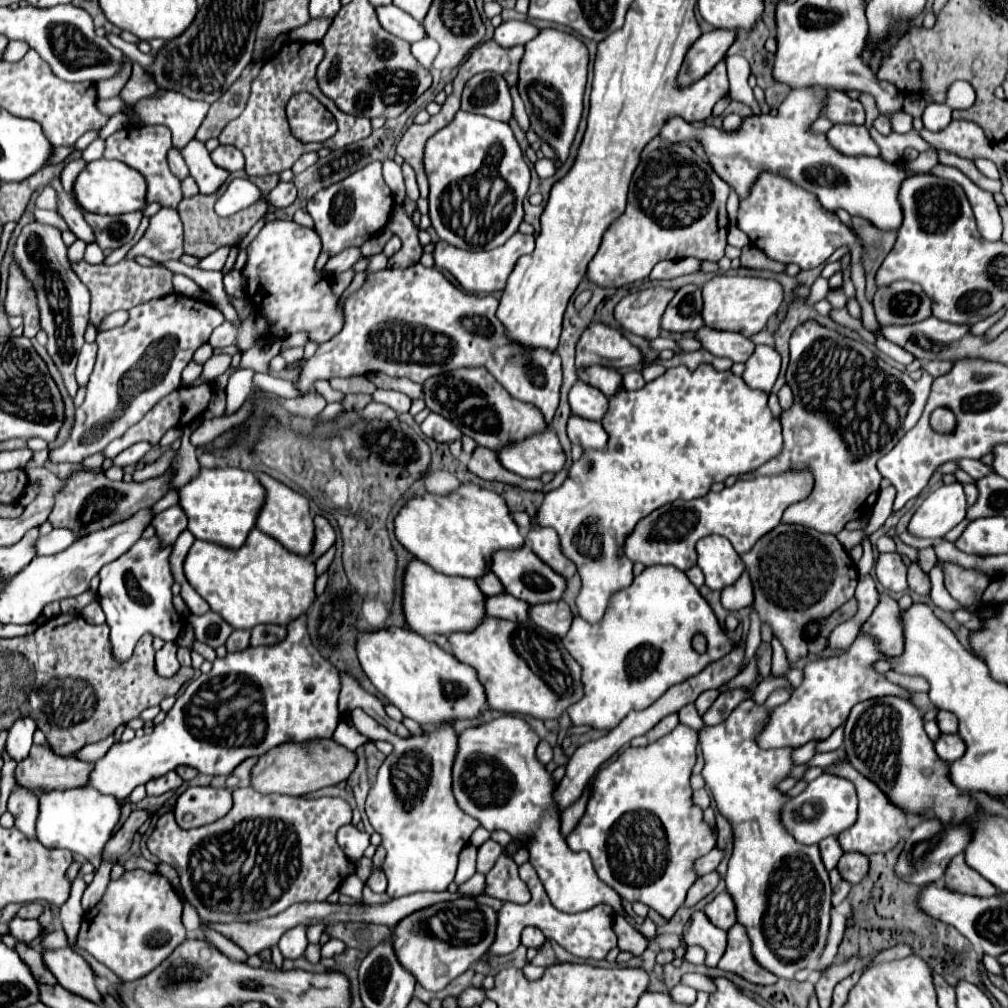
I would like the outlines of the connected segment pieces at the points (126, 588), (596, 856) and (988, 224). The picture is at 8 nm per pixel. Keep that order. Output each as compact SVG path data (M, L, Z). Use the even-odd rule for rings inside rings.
M140 538L128 552L108 564L108 572L100 572L98 602L106 614L106 624L110 626L110 644L112 656L116 662L130 660L136 642L140 636L152 634L164 642L176 640L184 628L182 616L172 604L172 572L170 572L170 554L172 548L160 550L160 540Z
M680 724L654 744L644 748L626 748L614 762L596 774L586 814L566 838L566 844L574 852L586 850L590 854L594 870L602 882L612 886L628 902L640 900L664 918L674 916L674 912L684 904L688 888L698 878L692 870L692 862L716 846L716 834L702 820L702 810L692 804L690 774L696 764L696 746L698 732Z
M938 164L938 166L932 168L932 174L940 176L940 178L950 178L950 180L958 182L964 188L964 192L966 192L966 196L968 196L968 200L972 204L976 222L978 222L978 230L986 240L998 240L1002 236L1000 212L998 212L998 206L996 206L994 196L990 192L976 186L966 174L962 174L954 166Z

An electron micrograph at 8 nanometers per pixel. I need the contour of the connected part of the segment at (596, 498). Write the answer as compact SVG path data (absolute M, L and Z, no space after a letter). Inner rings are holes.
M700 364L696 370L688 370L686 366L676 366L676 368L670 368L666 370L660 378L648 382L644 388L636 390L636 392L630 392L630 390L620 390L616 396L610 398L610 406L608 406L608 414L602 418L602 426L606 428L610 440L608 440L608 446L604 450L594 450L594 452L584 452L582 458L578 462L572 464L570 468L570 476L564 480L564 484L552 492L546 494L540 510L538 510L538 524L540 526L552 526L558 534L560 534L560 542L562 542L562 552L576 564L580 576L582 576L582 590L576 598L576 606L578 606L578 614L586 620L586 622L600 622L604 618L604 612L608 608L608 600L628 588L632 584L632 562L622 554L622 544L624 544L624 538L634 530L636 522L644 516L648 516L652 510L668 504L668 502L674 502L674 500L692 500L692 498L700 498L704 496L710 486L714 482L724 482L728 476L738 476L738 474L744 474L744 472L750 472L750 470L756 470L758 466L766 464L768 460L776 458L782 448L784 448L784 438L782 438L782 424L778 418L772 416L770 408L768 408L768 394L766 392L760 392L760 390L752 390L748 388L748 384L744 384L744 380L736 374L732 374L732 370L716 370L712 364Z

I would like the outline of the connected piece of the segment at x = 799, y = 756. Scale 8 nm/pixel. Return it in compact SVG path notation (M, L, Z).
M810 740L807 744L798 748L794 751L792 759L794 760L794 766L800 764L805 764L808 762L815 754L815 747L818 744L818 740Z

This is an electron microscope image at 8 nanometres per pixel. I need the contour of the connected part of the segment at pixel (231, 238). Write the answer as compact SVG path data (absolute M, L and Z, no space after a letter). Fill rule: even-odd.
M278 174L262 176L262 178L250 178L250 180L260 188L262 198L260 198L256 204L252 204L252 206L248 206L248 208L236 212L234 216L228 216L228 218L220 218L220 216L214 212L214 202L222 196L224 186L222 186L218 192L208 194L208 196L199 193L196 194L196 196L192 196L192 198L182 198L180 208L178 208L178 214L180 214L180 220L182 220L184 229L184 254L204 258L204 256L212 254L214 250L218 250L218 248L222 248L222 246L232 246L232 244L238 244L238 242L242 242L242 240L246 238L246 234L250 232L250 228L252 228L252 226L260 220L260 216L268 210L268 204L264 202L264 196L278 184Z

